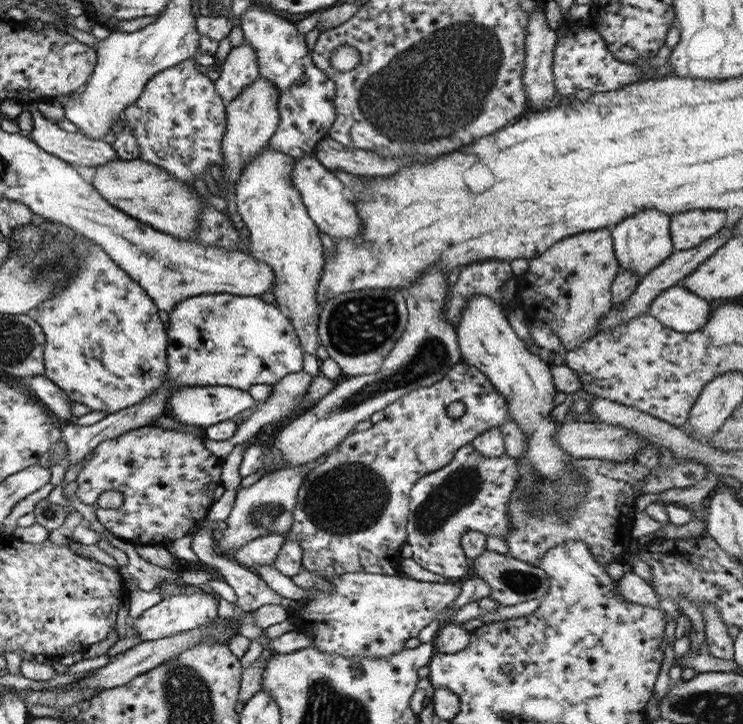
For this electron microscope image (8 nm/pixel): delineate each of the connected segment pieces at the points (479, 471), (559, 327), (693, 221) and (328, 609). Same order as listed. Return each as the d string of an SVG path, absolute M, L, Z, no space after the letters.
M513 420L498 427L503 434L503 454L483 456L465 444L455 451L448 464L421 476L408 491L406 542L411 545L410 558L433 574L453 579L471 571L471 561L465 558L460 544L461 535L467 530L501 539L511 532L505 506L519 476L519 463L526 456L527 438Z
M610 229L589 230L563 238L543 254L527 260L527 265L523 273L525 286L518 292L526 321L545 324L559 338L565 350L579 348L585 340L597 333L599 324L610 310L611 283L620 270L613 253Z
M691 210L671 216L669 232L674 251L687 251L698 246L725 226L725 214L715 210Z
M345 572L339 576L321 576L333 586L331 592L305 589L311 593L307 599L297 600L299 606L291 612L292 630L311 639L311 646L331 655L387 657L405 648L405 641L417 638L418 632L436 618L436 614L447 607L460 593L460 587L452 583L422 582L377 572Z

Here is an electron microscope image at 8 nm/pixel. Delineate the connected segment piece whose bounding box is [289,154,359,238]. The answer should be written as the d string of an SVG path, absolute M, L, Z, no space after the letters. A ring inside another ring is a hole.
M313 154L293 157L293 167L289 171L289 181L297 190L301 203L309 219L315 224L319 231L333 236L333 238L349 238L359 230L359 220L353 212L353 206L349 204L341 182L337 180L332 171L328 171L313 156Z

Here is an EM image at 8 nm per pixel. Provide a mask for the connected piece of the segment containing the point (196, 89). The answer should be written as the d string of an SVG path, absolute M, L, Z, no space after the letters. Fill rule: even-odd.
M193 57L157 72L147 80L137 100L121 114L139 146L138 158L165 169L175 180L193 186L193 178L203 178L204 172L206 176L209 174L210 164L223 168L221 137L225 133L225 103L215 92L213 80L198 71Z

